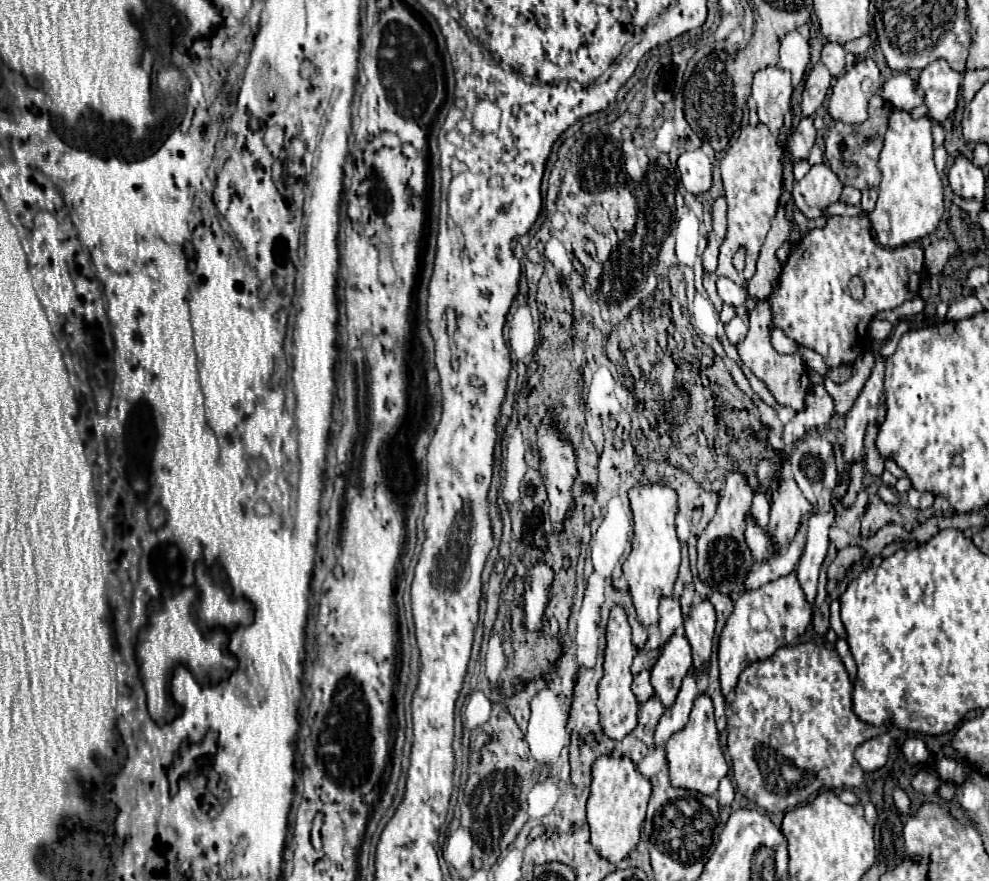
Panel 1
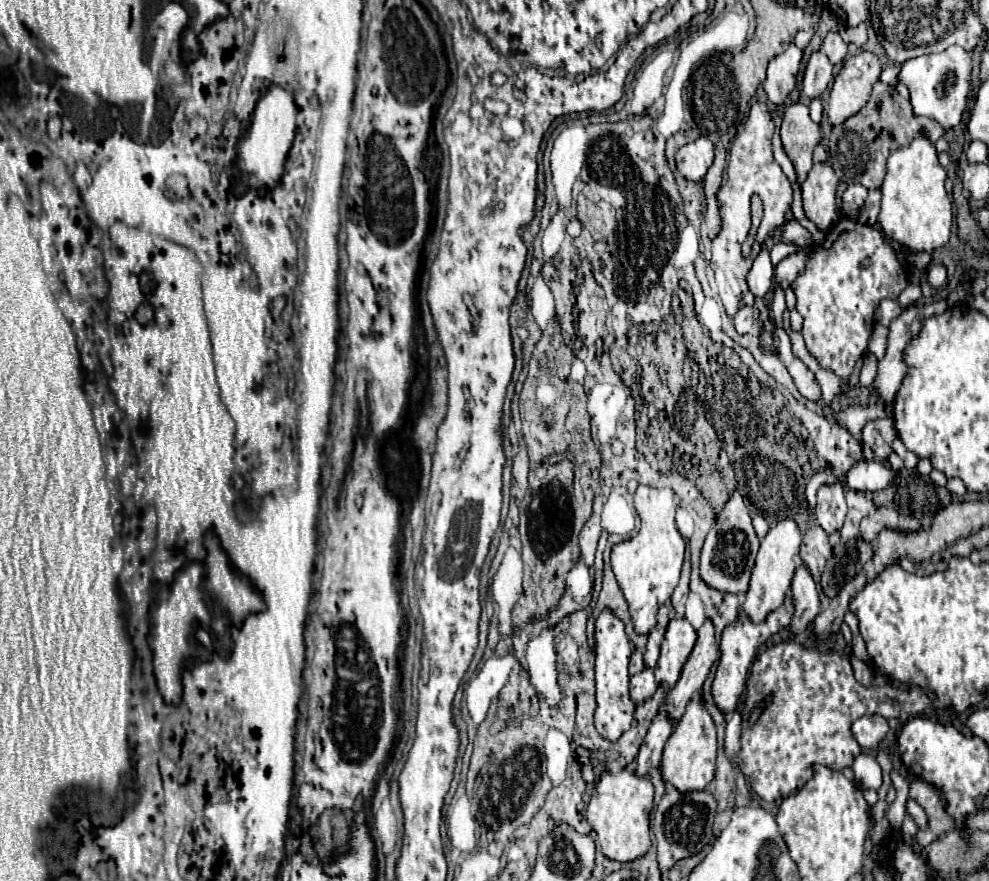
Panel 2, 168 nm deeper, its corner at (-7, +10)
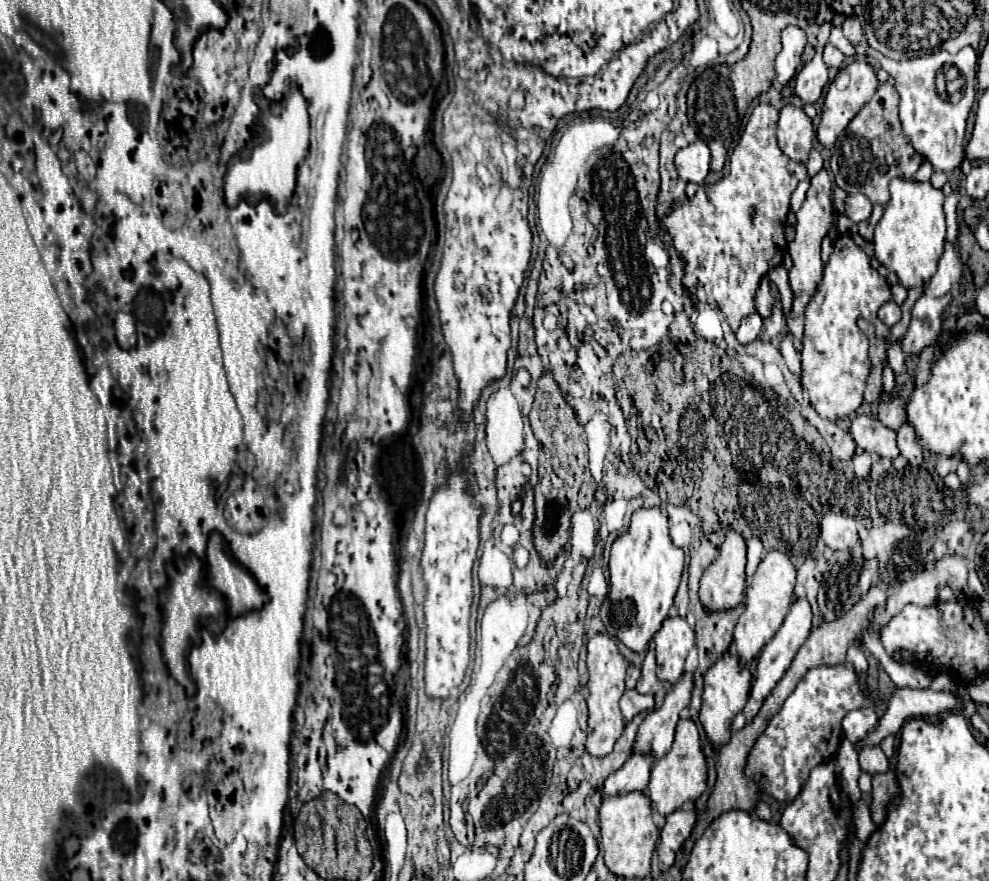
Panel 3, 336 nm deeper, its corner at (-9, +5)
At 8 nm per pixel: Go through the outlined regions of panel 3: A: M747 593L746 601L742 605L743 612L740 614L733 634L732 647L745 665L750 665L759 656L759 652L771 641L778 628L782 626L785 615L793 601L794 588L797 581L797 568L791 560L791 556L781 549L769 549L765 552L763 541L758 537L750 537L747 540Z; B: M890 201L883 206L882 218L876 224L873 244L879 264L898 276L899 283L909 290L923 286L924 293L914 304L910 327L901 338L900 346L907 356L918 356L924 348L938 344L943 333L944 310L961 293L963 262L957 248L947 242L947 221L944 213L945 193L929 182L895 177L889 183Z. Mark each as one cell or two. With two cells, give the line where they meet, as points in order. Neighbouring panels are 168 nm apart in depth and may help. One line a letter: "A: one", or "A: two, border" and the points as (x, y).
A: two, border (765, 552), (754, 572), (748, 577)
B: two, border (946, 241), (943, 252), (937, 260), (936, 270), (924, 286)

